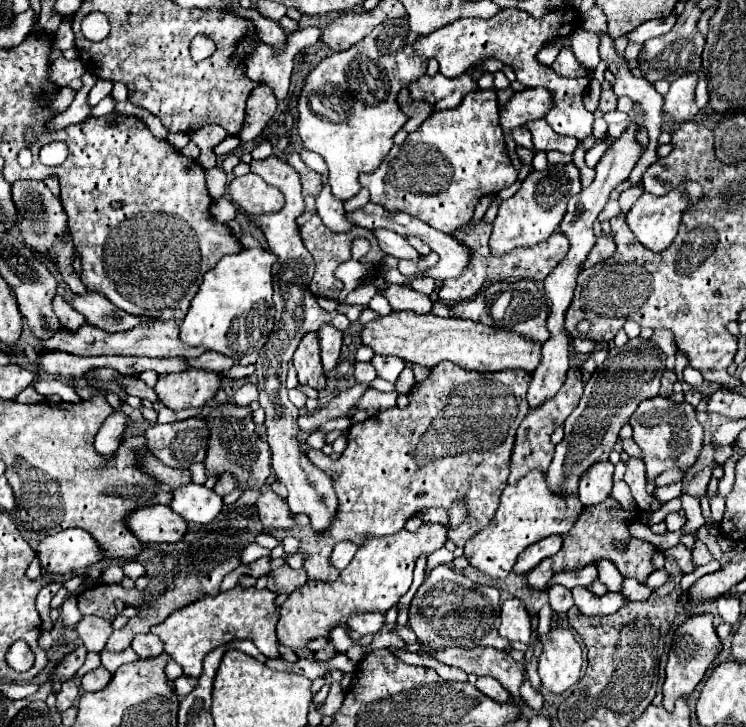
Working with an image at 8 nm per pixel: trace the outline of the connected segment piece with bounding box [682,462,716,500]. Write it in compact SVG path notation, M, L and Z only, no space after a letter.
M712 462L712 464L706 466L704 470L700 470L686 486L682 486L682 494L690 494L690 496L694 496L696 500L702 500L704 494L706 494L706 486L708 486L708 482L710 482L710 478L712 478L714 466L716 466L716 462Z

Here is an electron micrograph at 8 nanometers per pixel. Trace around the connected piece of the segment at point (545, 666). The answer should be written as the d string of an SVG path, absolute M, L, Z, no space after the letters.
M552 628L540 636L544 652L538 658L538 674L542 686L554 694L562 694L580 680L582 648L576 642L572 630Z

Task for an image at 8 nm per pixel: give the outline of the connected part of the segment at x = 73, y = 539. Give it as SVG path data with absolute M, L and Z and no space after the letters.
M70 528L60 534L48 536L38 546L40 566L46 574L66 574L88 568L106 558L106 552L80 528Z

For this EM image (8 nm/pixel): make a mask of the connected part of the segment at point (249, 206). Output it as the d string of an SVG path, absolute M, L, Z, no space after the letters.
M246 174L234 178L228 186L230 200L244 208L248 214L278 212L284 206L284 196L278 188L266 184L258 174Z

